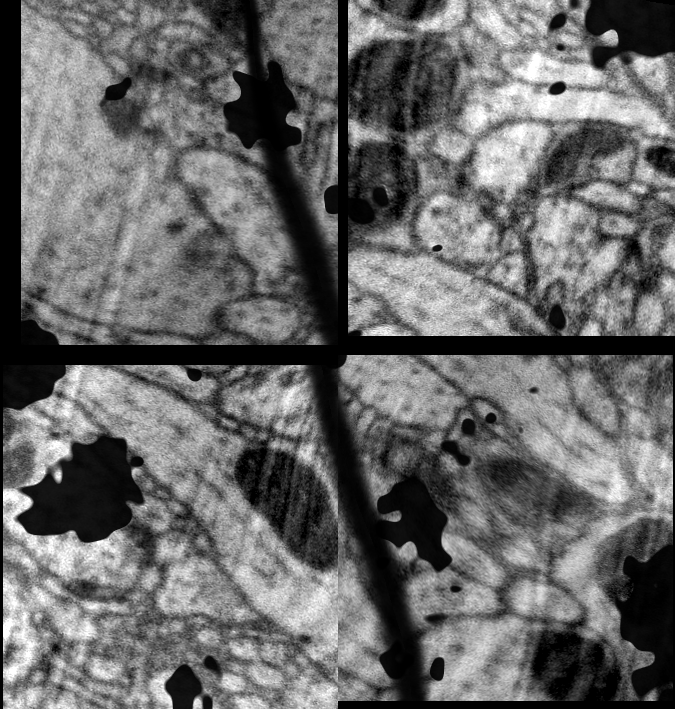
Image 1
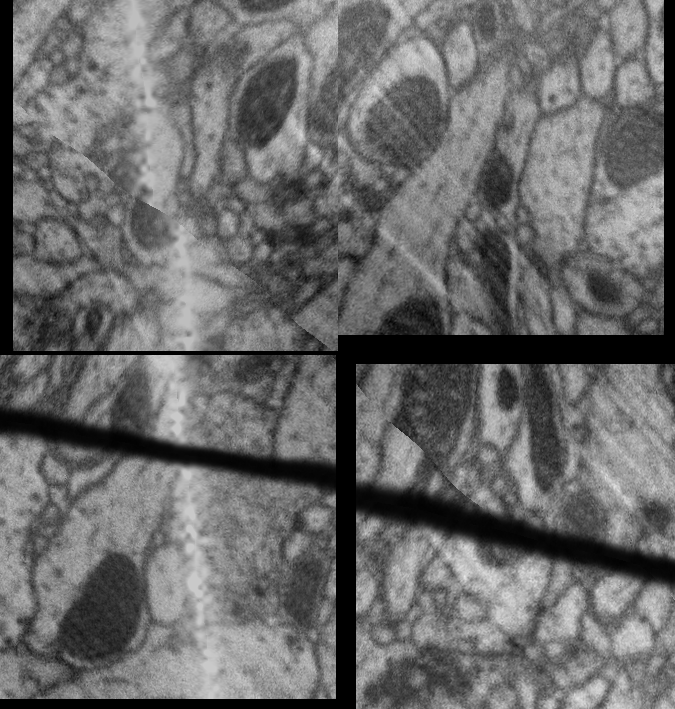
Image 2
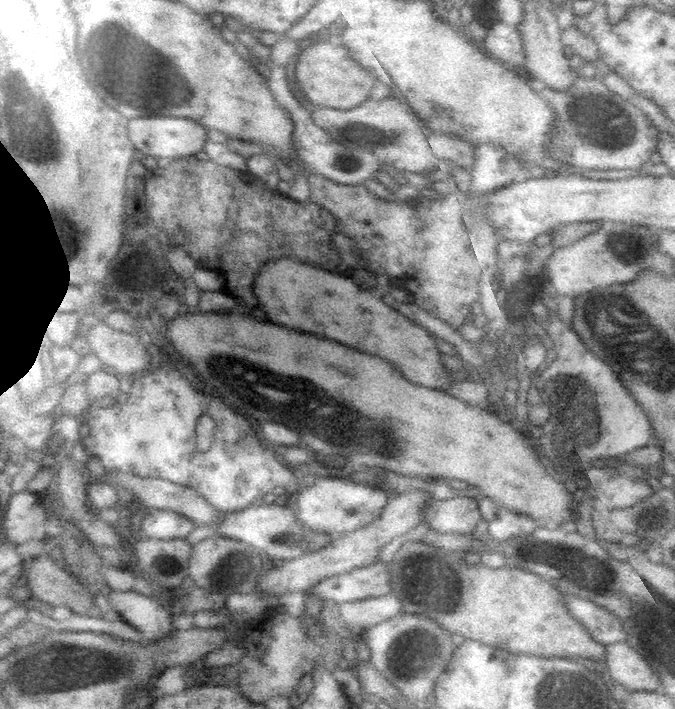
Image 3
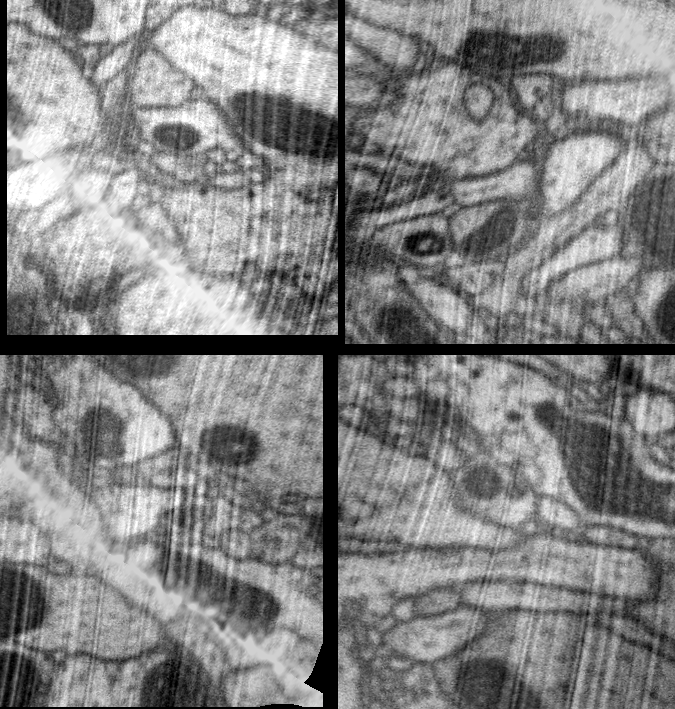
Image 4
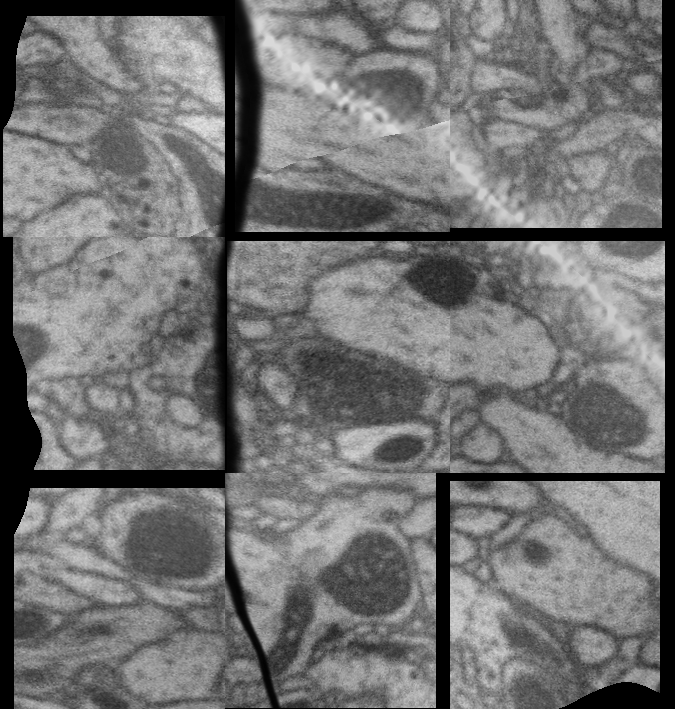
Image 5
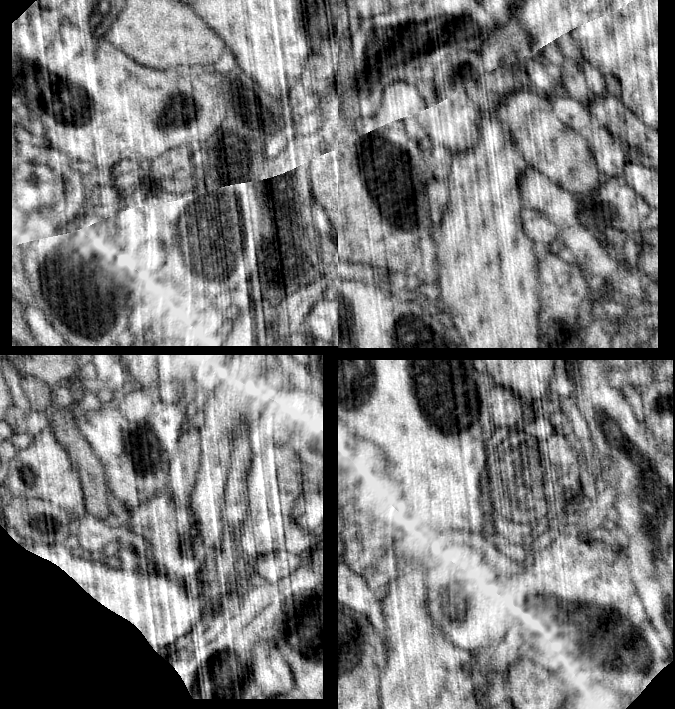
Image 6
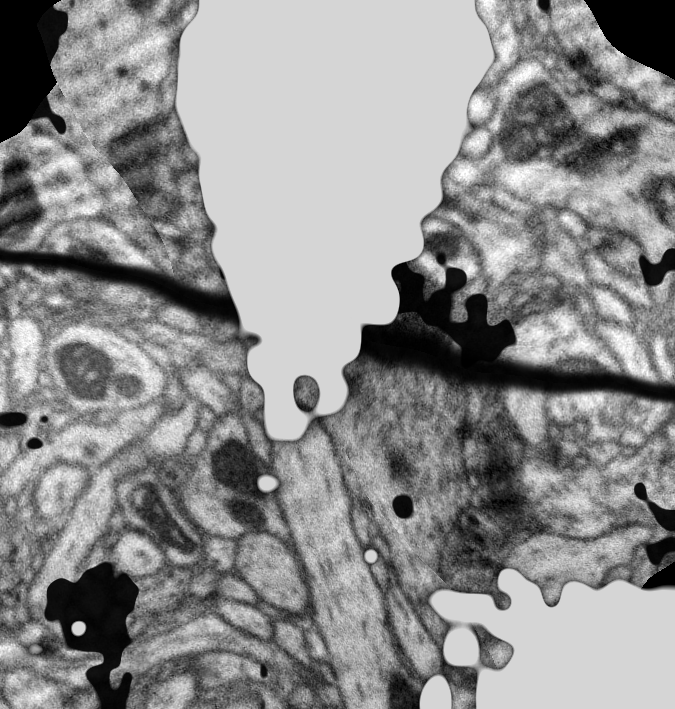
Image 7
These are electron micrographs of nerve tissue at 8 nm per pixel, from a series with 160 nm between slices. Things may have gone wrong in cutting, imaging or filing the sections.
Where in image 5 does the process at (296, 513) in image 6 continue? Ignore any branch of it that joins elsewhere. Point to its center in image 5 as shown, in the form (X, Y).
(430, 513)

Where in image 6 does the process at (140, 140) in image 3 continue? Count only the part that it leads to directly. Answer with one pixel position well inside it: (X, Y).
(445, 110)

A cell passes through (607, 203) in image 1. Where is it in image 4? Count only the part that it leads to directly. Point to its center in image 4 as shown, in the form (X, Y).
(520, 179)

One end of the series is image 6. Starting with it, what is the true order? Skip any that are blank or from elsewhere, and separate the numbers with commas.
6, 5, 7, 2, 3, 4, 1

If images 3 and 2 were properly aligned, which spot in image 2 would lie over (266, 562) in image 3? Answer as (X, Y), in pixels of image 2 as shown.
(571, 493)

